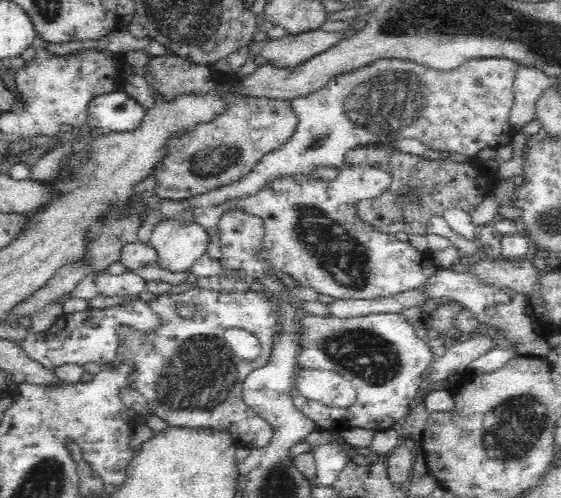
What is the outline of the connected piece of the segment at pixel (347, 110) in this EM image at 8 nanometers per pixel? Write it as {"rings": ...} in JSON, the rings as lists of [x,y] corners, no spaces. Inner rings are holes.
{"rings":[[[489,57],[465,60],[459,67],[447,71],[419,65],[415,62],[396,59],[380,59],[355,71],[334,77],[327,85],[313,93],[292,99],[292,106],[299,118],[293,137],[285,144],[268,153],[235,185],[227,185],[217,191],[199,195],[185,203],[162,203],[162,218],[181,214],[185,206],[212,207],[230,198],[239,198],[256,193],[268,183],[269,177],[281,173],[310,174],[313,168],[338,168],[346,159],[346,153],[361,145],[383,143],[405,138],[418,138],[434,153],[463,153],[475,160],[485,147],[499,148],[509,145],[516,133],[509,124],[511,109],[511,85],[521,65],[511,59]]]}

